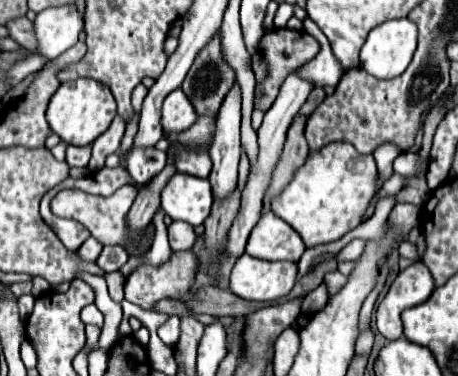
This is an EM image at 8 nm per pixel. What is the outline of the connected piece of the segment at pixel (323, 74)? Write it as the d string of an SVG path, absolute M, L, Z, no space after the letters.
M310 19L310 23L304 23L304 29L320 41L322 49L316 55L316 59L308 61L300 69L300 77L310 81L314 87L336 85L340 81L340 75L342 75L342 65L338 65L338 59L334 59L334 53L330 49L330 43L328 43L326 35L318 29L318 25L312 19Z

